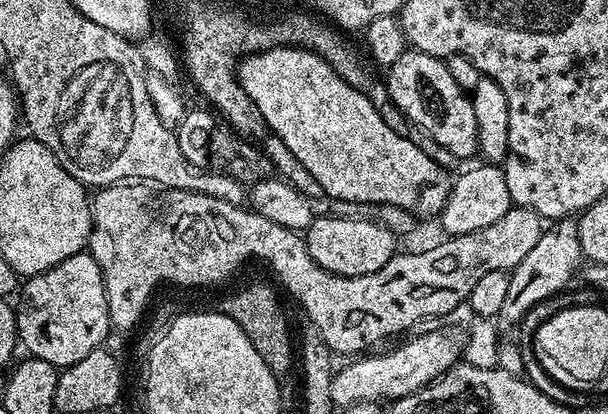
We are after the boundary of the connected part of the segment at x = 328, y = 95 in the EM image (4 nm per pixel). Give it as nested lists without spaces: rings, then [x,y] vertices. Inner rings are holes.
[[[269,46],[260,52],[254,52],[246,55],[240,61],[239,67],[236,69],[237,79],[241,81],[241,88],[245,94],[251,98],[251,102],[259,110],[259,114],[265,119],[265,124],[271,132],[274,132],[279,138],[283,138],[283,142],[287,146],[287,150],[291,150],[291,154],[295,154],[295,158],[299,158],[299,162],[303,162],[303,167],[311,170],[311,174],[315,177],[315,182],[319,182],[319,186],[323,186],[325,194],[333,200],[346,200],[347,202],[359,202],[360,204],[390,204],[396,208],[402,208],[405,212],[410,212],[413,217],[421,218],[421,216],[436,217],[443,210],[443,206],[449,197],[449,189],[451,187],[451,176],[448,176],[419,145],[413,140],[408,140],[401,132],[396,132],[391,125],[384,119],[386,118],[382,112],[375,110],[375,106],[369,101],[368,95],[362,89],[355,88],[348,84],[336,70],[325,61],[316,52],[310,52],[308,48],[299,48],[296,46]]]

